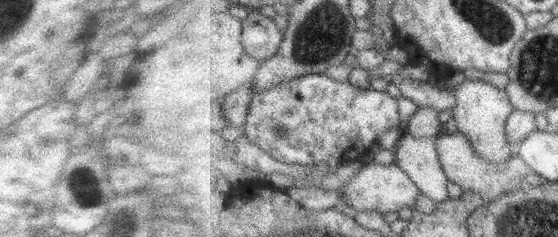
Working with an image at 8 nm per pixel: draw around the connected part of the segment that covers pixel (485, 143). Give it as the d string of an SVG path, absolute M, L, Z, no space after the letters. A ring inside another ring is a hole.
M466 79L462 84L452 88L451 93L455 93L455 97L459 99L454 110L454 119L459 131L471 138L471 142L475 143L475 148L485 160L493 164L507 164L518 152L517 146L511 143L507 135L507 123L516 111L510 101L508 90L495 87L487 81Z

